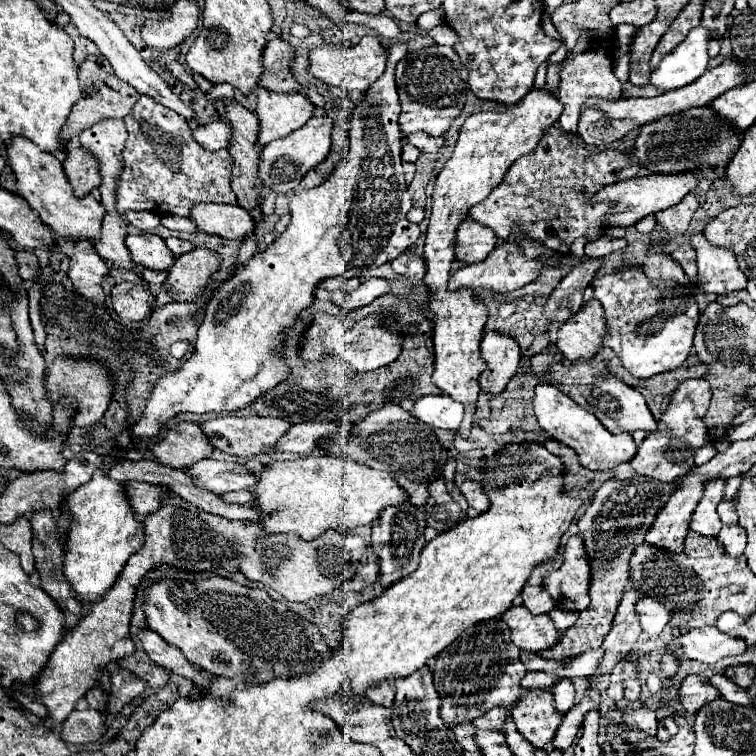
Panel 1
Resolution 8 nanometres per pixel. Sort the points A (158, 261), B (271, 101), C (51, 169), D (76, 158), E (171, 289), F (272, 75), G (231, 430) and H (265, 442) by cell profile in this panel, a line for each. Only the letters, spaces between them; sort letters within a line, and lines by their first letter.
A
B
C
D
E
F
G H

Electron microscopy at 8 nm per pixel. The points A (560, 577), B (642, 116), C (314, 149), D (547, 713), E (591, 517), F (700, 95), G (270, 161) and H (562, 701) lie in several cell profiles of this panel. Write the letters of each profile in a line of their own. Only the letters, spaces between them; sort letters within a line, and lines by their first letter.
A
B F
C G
D
E
H

